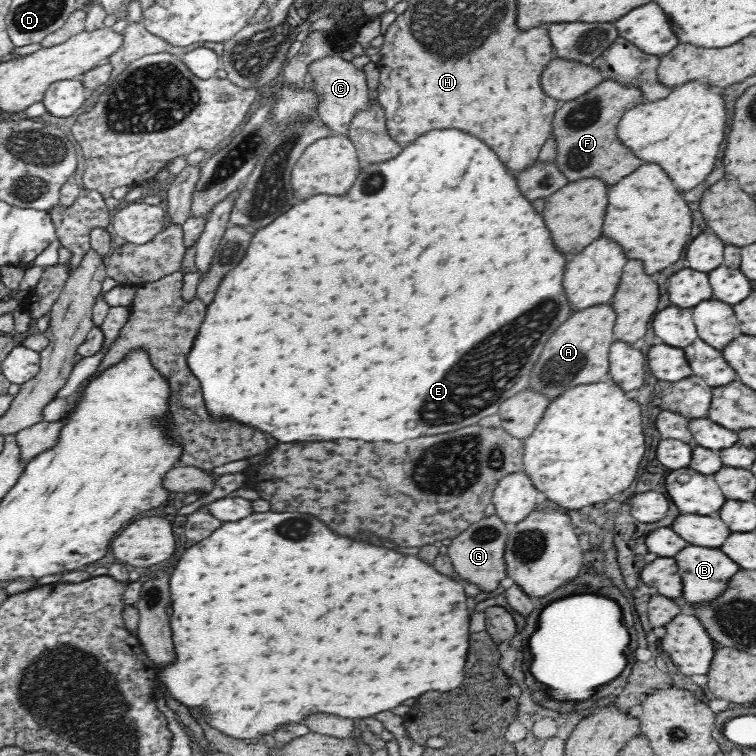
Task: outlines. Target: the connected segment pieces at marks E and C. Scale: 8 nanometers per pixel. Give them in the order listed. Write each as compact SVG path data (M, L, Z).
M428 132L403 148L397 158L362 168L348 194L320 194L301 202L254 234L242 262L220 281L216 298L207 306L208 312L192 342L187 364L200 382L204 406L213 422L233 420L268 434L268 438L272 436L278 443L340 438L404 442L406 438L436 436L478 425L482 418L496 414L505 400L524 391L548 338L572 314L562 290L566 258L556 252L542 216L536 214L532 204L518 192L516 178L506 172L498 156L484 142L466 132Z
M336 53L310 63L308 79L312 79L313 88L319 94L317 109L319 118L334 134L349 136L349 128L354 115L371 107L374 93L368 88L366 75L350 61L342 59Z

